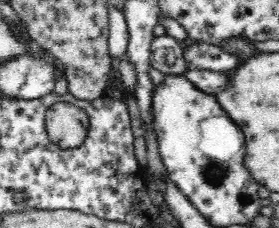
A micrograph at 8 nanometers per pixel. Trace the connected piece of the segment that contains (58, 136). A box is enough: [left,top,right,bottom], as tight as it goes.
[46,103,89,147]

